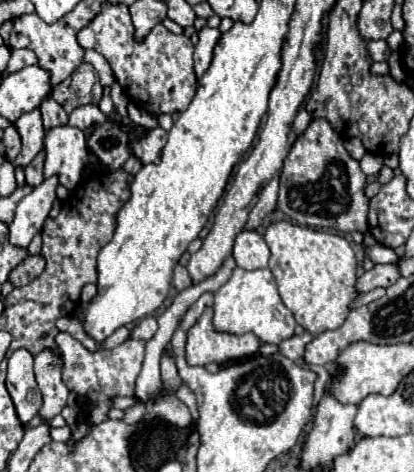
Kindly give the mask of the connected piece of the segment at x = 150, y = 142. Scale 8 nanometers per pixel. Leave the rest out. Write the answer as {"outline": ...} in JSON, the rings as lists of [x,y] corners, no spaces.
{"outline":[[[158,126],[158,128],[154,128],[154,130],[148,130],[148,134],[142,136],[142,138],[130,136],[128,148],[130,148],[130,152],[132,152],[136,158],[142,160],[142,164],[152,164],[152,162],[156,164],[156,162],[160,162],[162,148],[164,148],[164,144],[166,144],[166,136],[168,136],[168,134]]]}

